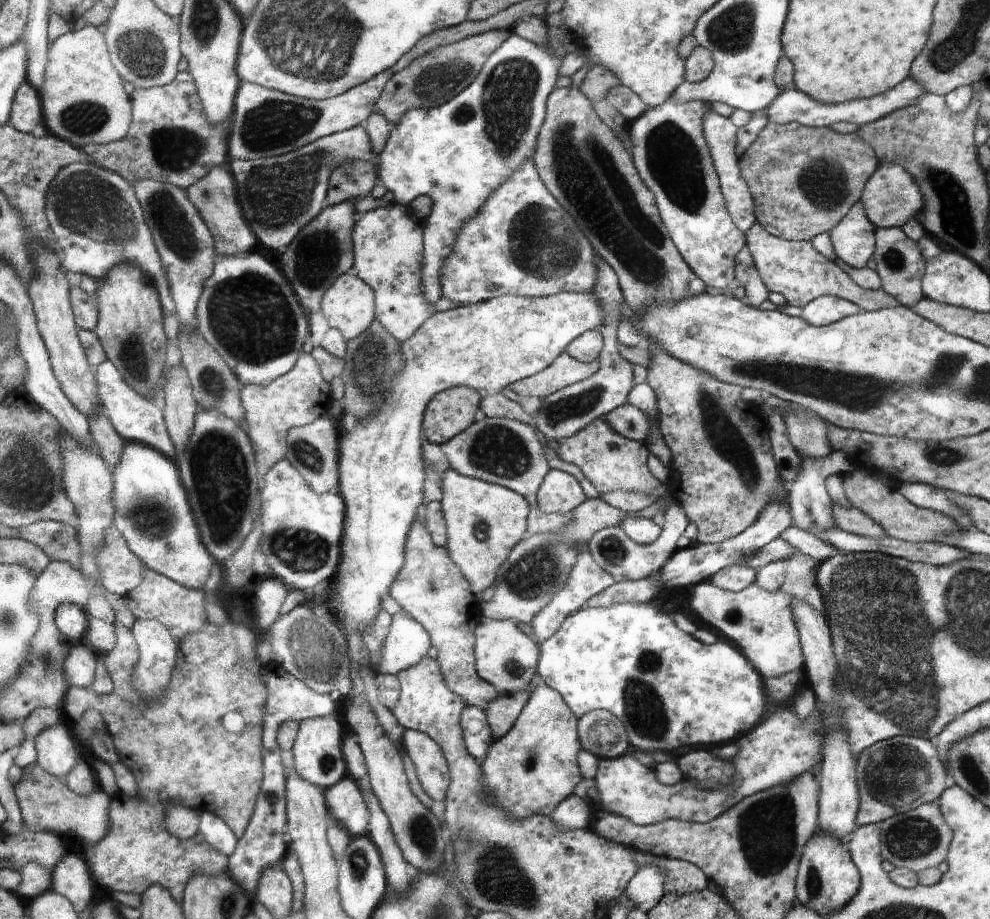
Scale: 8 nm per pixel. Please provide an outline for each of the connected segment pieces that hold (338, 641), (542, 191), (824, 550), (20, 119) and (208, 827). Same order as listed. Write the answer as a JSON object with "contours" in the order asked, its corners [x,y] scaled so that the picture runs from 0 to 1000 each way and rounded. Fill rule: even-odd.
{"contours":[[[[312,657],[302,658],[290,669],[281,671],[268,690],[274,695],[278,716],[273,724],[287,726],[312,750],[323,755],[352,755],[356,741],[352,732],[351,696],[339,670],[331,666],[322,670]]],[[[539,172],[529,175],[517,193],[500,207],[484,235],[464,256],[445,301],[447,322],[465,331],[495,328],[505,321],[555,323],[570,317],[599,320],[604,305],[604,274],[577,233],[564,220],[544,193]]],[[[802,570],[798,571],[787,584],[798,591],[801,597],[818,604],[828,612],[834,609],[842,601],[846,601],[843,595],[832,590],[826,583],[810,577]]],[[[29,88],[20,95],[16,103],[10,133],[25,145],[34,145],[38,138],[45,134],[42,102]]],[[[209,882],[203,888],[203,905],[207,914],[232,934],[240,923],[242,909],[224,889]]]]}

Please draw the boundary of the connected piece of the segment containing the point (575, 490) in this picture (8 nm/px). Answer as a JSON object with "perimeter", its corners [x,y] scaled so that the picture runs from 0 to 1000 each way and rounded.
{"perimeter":[[[564,510],[554,513],[542,535],[544,554],[554,558],[578,558],[590,544],[584,522]]]}

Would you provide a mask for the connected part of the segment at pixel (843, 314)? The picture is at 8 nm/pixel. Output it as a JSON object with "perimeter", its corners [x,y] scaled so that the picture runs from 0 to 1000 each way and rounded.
{"perimeter":[[[840,321],[823,324],[811,336],[809,345],[824,355],[837,354],[872,338],[865,330]]]}

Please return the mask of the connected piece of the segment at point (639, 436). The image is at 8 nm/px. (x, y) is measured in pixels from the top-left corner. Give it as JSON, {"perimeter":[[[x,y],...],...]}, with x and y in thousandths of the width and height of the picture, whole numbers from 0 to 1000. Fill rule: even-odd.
{"perimeter":[[[634,440],[623,442],[613,450],[612,458],[625,473],[642,481],[651,481],[656,474],[655,467],[661,466],[659,455]]]}

